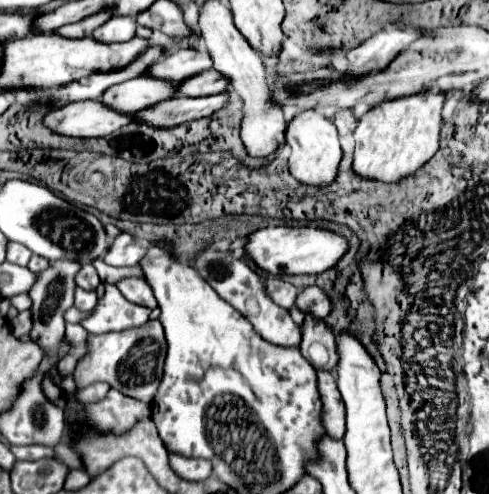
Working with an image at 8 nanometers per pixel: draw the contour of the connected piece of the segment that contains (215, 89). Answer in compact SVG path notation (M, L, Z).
M212 69L212 71L204 71L202 75L196 75L188 81L182 81L180 95L206 97L206 95L214 95L214 93L224 93L224 91L228 91L228 87L230 87L228 79Z

